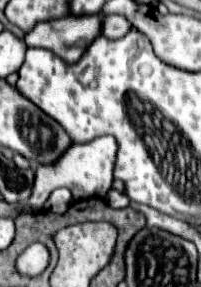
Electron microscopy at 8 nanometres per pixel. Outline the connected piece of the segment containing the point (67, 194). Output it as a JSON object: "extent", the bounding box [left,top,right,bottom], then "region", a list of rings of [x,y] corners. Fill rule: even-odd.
{"extent":[47,189,73,213],"region":[[[57,189],[51,193],[51,197],[47,201],[47,209],[55,211],[55,213],[65,213],[67,207],[71,205],[71,201],[73,201],[73,195],[69,189]]]}

